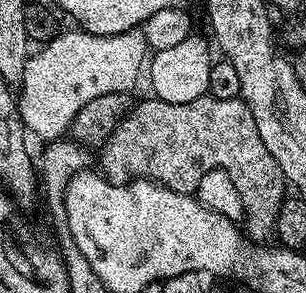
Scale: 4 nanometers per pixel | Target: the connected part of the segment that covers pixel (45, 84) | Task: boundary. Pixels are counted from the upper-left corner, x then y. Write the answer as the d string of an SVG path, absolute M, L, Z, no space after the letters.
M142 28L112 37L78 32L60 32L40 48L43 50L39 54L29 56L17 89L19 120L32 138L40 137L43 143L62 138L85 103L106 93L130 94L139 76L145 73L149 50Z

